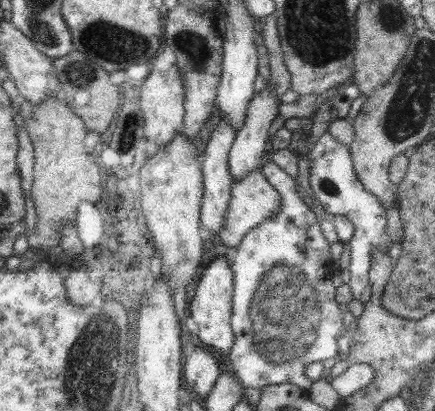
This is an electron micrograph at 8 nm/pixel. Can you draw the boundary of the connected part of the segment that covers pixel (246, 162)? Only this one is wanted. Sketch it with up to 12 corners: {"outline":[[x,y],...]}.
{"outline":[[273,84],[253,94],[229,152],[234,182],[262,168],[278,114]]}

